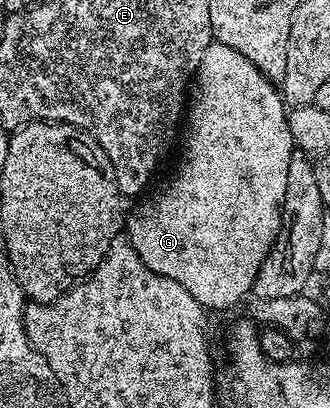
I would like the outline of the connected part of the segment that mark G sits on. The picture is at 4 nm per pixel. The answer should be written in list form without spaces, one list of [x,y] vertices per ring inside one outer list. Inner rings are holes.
[[[212,41],[210,45],[205,49],[205,57],[201,57],[201,65],[195,71],[195,78],[193,80],[193,90],[189,95],[189,106],[185,111],[185,130],[182,132],[183,135],[183,156],[179,159],[179,168],[175,171],[175,176],[172,177],[171,180],[167,183],[167,188],[164,189],[160,195],[155,195],[152,199],[144,198],[142,201],[144,203],[139,203],[135,208],[130,208],[129,214],[125,219],[125,237],[131,244],[133,245],[133,249],[137,253],[137,257],[144,263],[145,265],[149,265],[149,269],[153,269],[153,273],[157,273],[161,277],[169,277],[169,281],[177,281],[177,285],[181,285],[181,289],[186,289],[186,291],[192,295],[196,301],[199,302],[204,309],[210,309],[212,312],[215,311],[223,311],[226,307],[231,307],[234,303],[239,303],[242,301],[246,295],[250,296],[252,294],[253,288],[255,286],[255,278],[257,277],[257,273],[261,269],[261,265],[265,261],[265,257],[269,253],[269,249],[275,243],[275,238],[277,237],[277,233],[279,232],[279,226],[281,225],[281,221],[283,220],[283,202],[285,201],[285,185],[289,181],[289,157],[294,153],[297,149],[297,144],[295,142],[295,138],[291,136],[291,130],[289,129],[289,125],[287,124],[287,116],[289,114],[288,108],[285,106],[283,101],[283,96],[281,94],[280,88],[276,86],[276,84],[272,83],[270,79],[267,79],[263,76],[261,71],[257,69],[257,65],[253,65],[253,61],[249,61],[246,57],[241,57],[241,53],[237,53],[237,49],[233,49],[229,45],[221,45],[220,43],[216,43]]]

